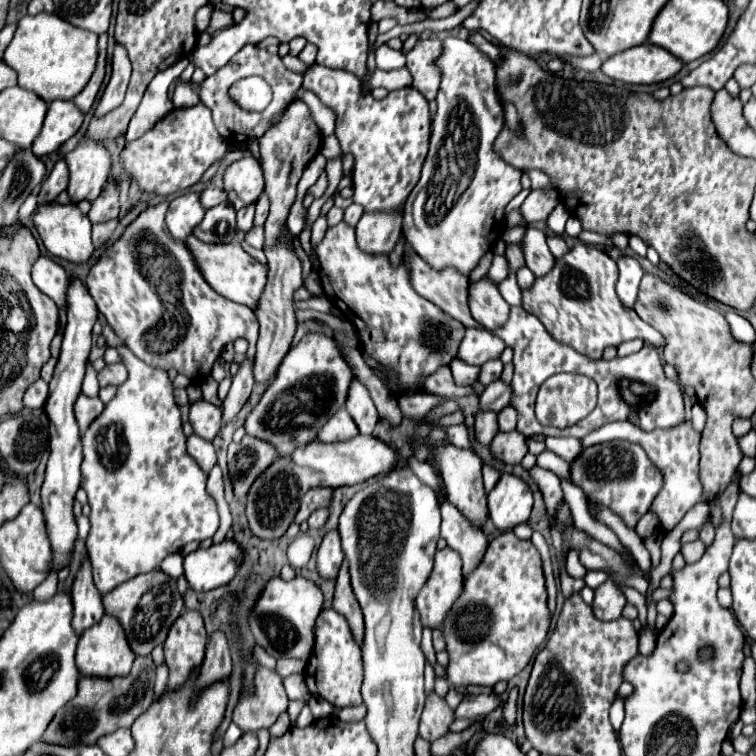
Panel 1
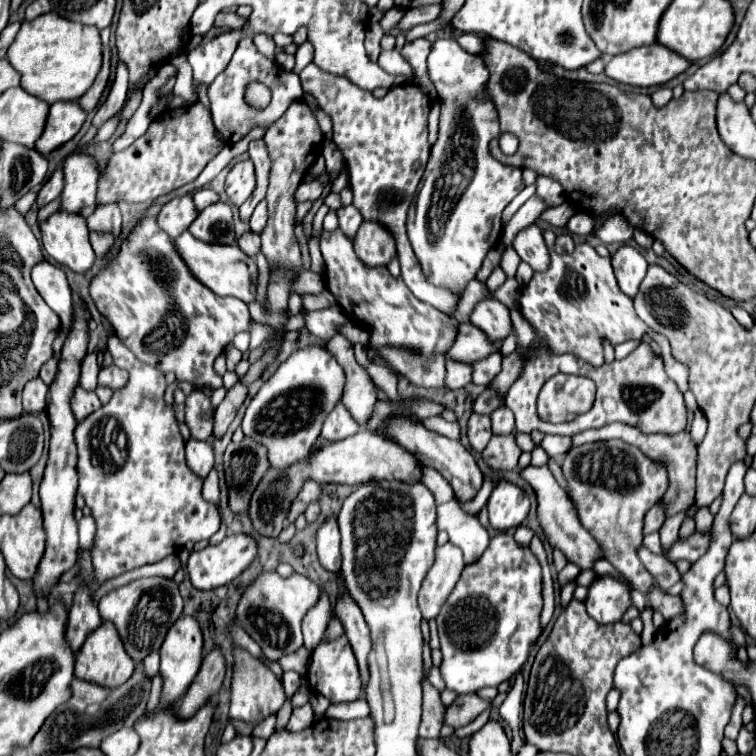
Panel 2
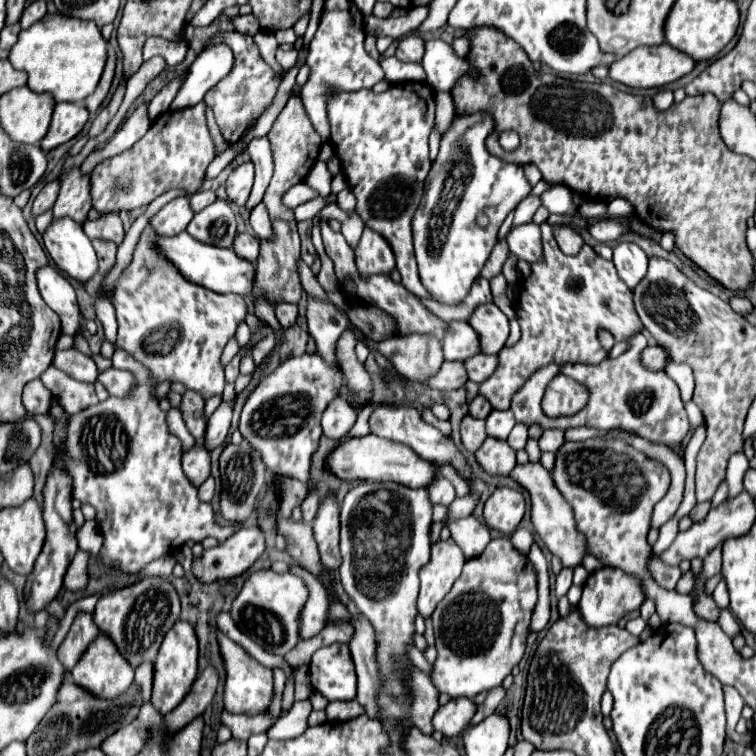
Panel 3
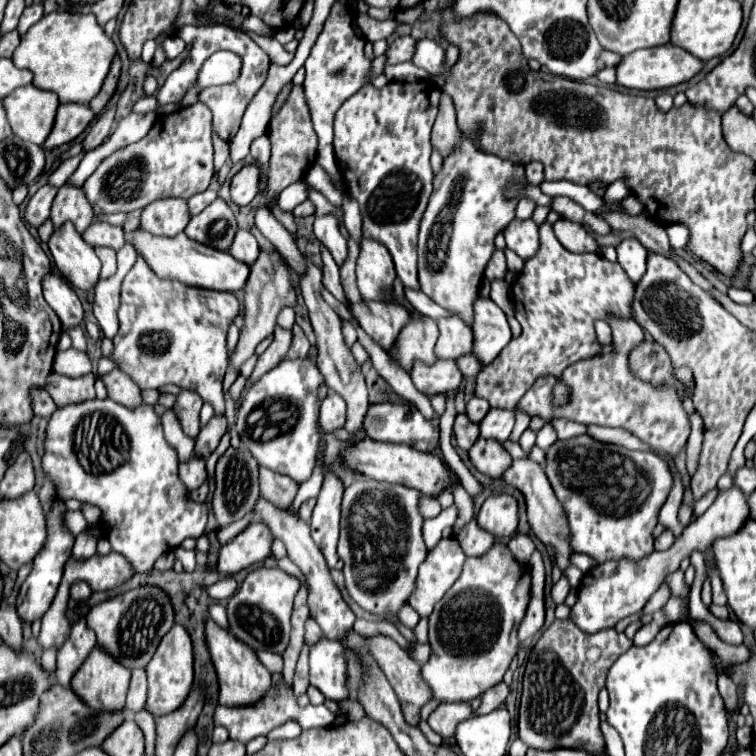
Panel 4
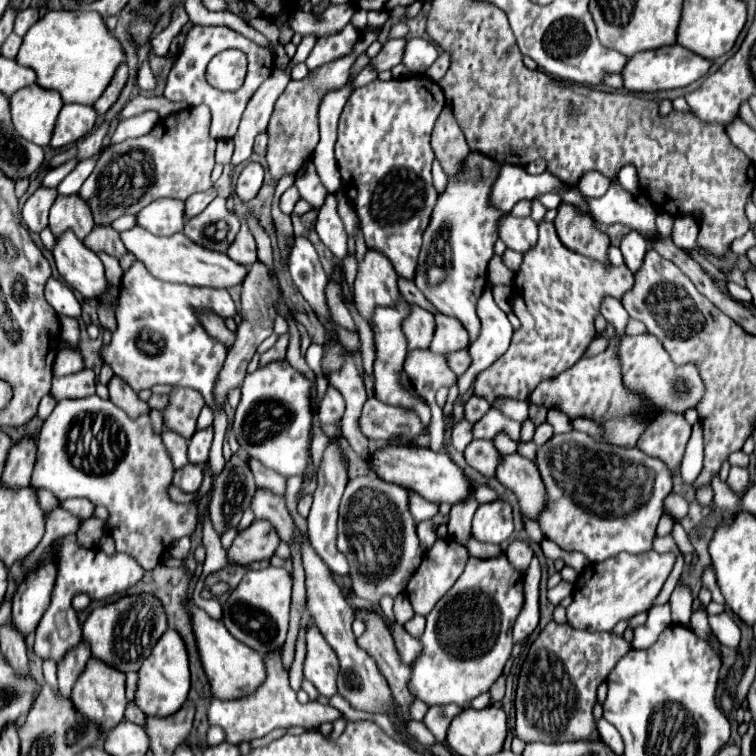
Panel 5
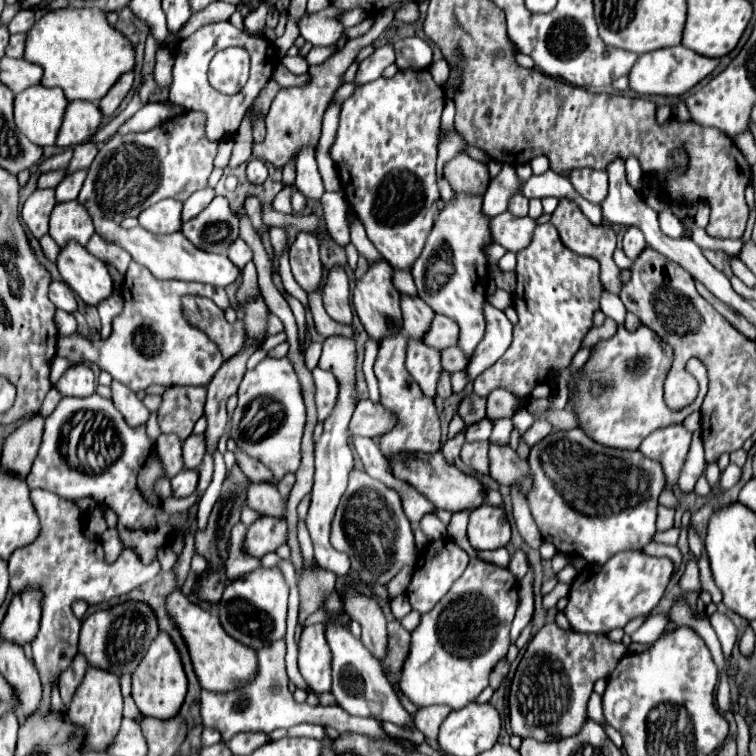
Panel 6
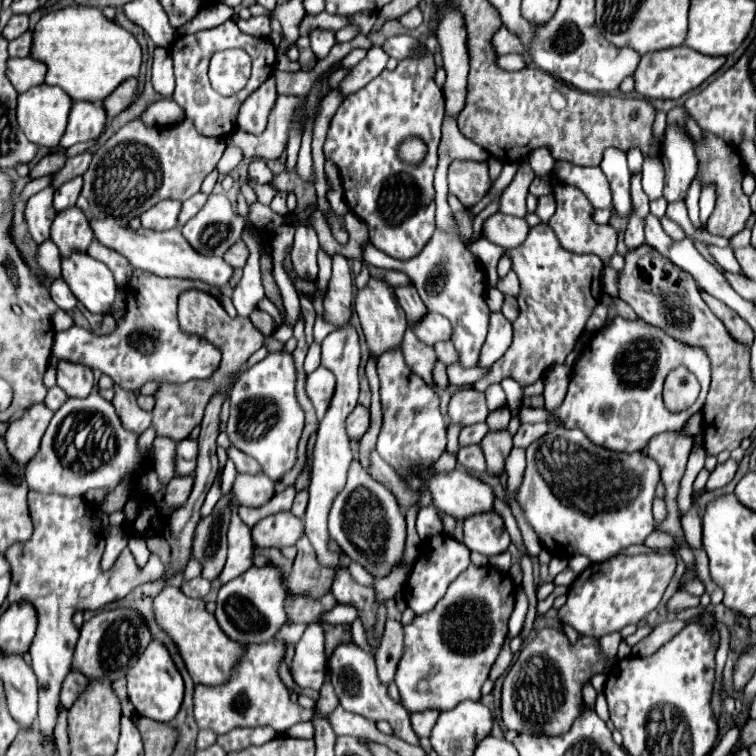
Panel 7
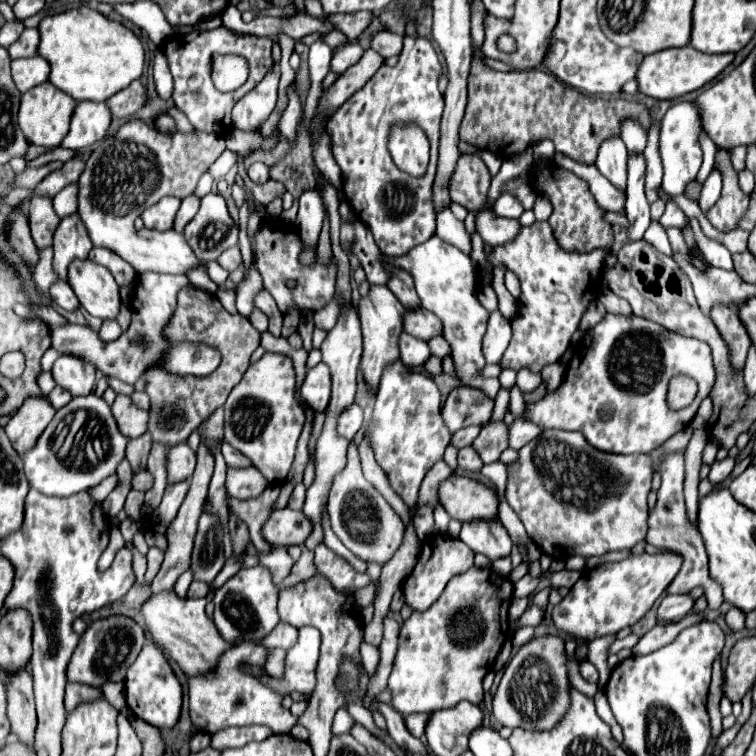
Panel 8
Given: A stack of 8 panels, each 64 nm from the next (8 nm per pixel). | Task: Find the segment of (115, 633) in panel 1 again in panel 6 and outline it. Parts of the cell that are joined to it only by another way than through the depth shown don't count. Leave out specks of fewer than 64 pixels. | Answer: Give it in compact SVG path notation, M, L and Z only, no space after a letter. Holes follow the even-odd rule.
M88 668L84 682L76 688L72 702L68 706L68 718L72 724L78 724L86 730L86 746L84 750L104 752L112 744L114 736L120 730L122 720L122 692L120 692L120 678L112 676L110 672L100 672L98 668Z

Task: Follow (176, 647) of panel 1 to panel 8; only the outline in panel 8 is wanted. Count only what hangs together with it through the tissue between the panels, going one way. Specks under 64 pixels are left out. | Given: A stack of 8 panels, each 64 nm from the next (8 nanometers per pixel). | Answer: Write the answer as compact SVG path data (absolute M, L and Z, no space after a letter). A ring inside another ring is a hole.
M146 642L142 652L138 654L136 662L126 672L126 700L128 700L130 710L138 718L142 718L162 730L172 728L180 718L182 684L178 682L174 670L170 668L164 652L160 652L160 648L156 648L152 642Z

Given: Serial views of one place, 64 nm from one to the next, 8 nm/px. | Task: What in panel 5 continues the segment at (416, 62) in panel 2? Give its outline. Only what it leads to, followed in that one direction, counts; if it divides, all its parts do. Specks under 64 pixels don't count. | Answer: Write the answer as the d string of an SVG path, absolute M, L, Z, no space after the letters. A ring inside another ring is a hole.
M392 38L390 42L384 44L382 52L380 52L376 58L372 58L372 64L374 64L380 72L394 68L396 64L400 64L400 60L402 60L402 56L404 56L404 44L406 44L406 42L408 42L406 38Z

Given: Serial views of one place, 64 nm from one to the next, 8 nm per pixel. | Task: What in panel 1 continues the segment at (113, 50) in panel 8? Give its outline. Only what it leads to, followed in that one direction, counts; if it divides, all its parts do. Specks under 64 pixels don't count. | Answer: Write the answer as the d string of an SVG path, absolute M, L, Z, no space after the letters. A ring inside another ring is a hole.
M26 14L4 52L4 64L18 74L18 86L36 92L44 102L72 100L88 84L98 54L98 36L94 32L66 24L56 14Z

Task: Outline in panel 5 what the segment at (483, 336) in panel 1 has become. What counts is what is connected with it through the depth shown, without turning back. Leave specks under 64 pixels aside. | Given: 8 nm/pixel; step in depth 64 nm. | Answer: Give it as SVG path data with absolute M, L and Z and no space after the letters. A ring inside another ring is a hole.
M438 314L436 316L436 334L434 334L430 350L446 356L448 352L466 350L468 346L470 346L468 332L464 332L464 326L460 324L460 320L456 320L452 316Z

